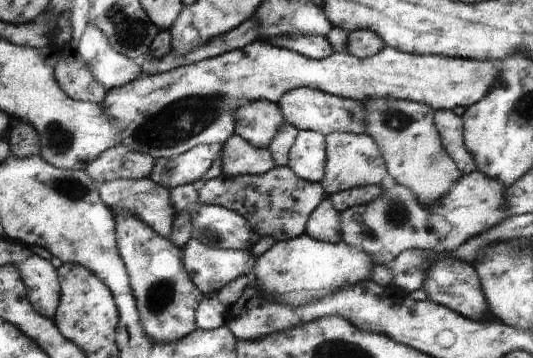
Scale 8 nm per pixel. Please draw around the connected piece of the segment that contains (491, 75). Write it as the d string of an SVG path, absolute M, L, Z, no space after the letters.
M260 39L242 49L180 66L172 71L154 73L154 75L143 74L140 79L135 79L125 86L109 89L104 101L98 103L98 109L102 109L120 129L117 145L124 145L130 151L151 155L155 160L158 158L169 160L184 154L198 144L223 147L235 133L233 114L246 102L266 100L277 104L282 95L293 89L310 88L363 103L372 98L394 98L426 103L435 111L453 110L454 107L474 106L485 98L499 78L498 71L500 67L492 60L411 54L388 46L380 53L366 59L358 59L346 51L334 52L328 58L316 60Z

